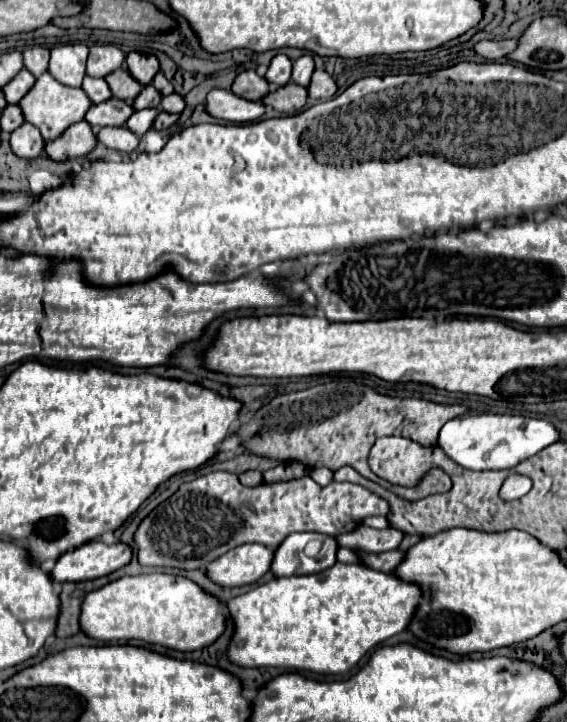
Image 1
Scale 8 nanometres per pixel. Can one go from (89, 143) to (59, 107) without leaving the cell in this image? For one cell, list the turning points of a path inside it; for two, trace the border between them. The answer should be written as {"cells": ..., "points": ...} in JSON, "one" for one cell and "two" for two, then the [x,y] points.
{"cells":"two","points":[[45,141],[55,140],[57,136],[62,135],[62,133],[66,131],[67,128],[70,128],[71,124],[79,123],[81,120],[84,119]]}

